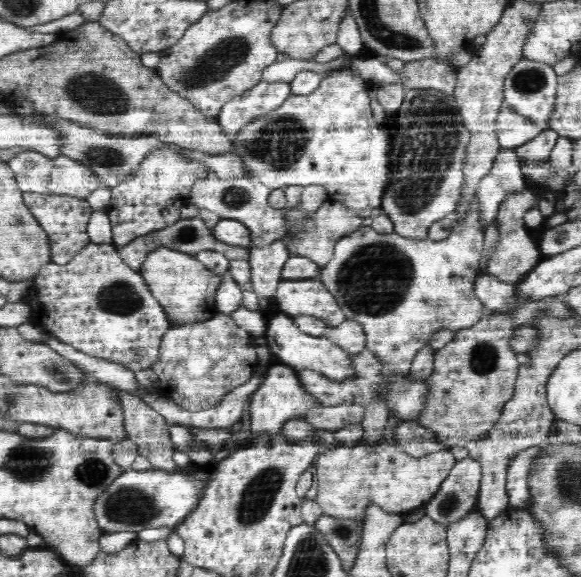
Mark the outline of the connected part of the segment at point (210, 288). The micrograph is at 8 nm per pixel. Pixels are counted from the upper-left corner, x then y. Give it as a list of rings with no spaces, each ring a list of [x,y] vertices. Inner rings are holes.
[[[161,246],[145,256],[139,271],[155,299],[167,309],[172,325],[199,323],[211,319],[219,312],[216,293],[222,276],[206,268],[196,256]]]

